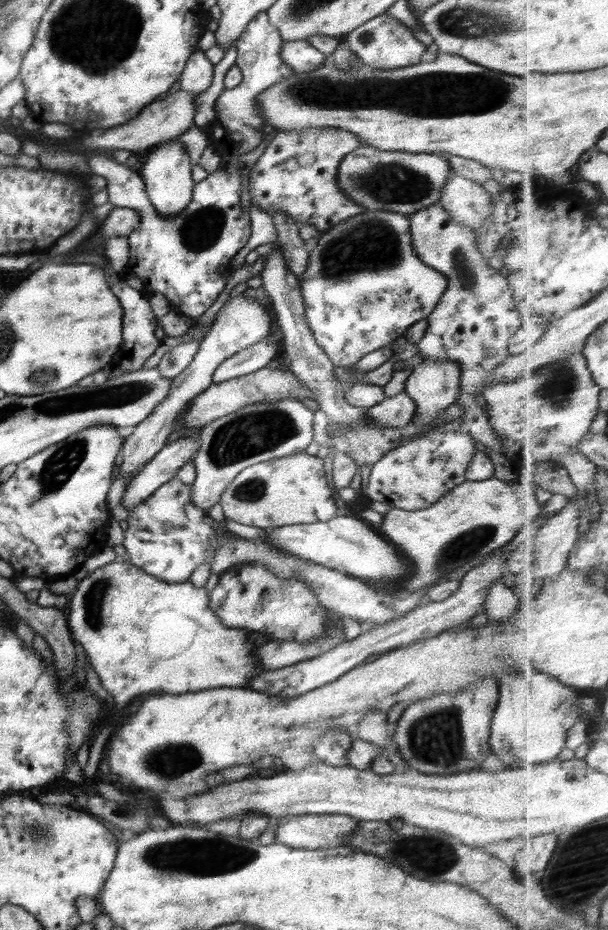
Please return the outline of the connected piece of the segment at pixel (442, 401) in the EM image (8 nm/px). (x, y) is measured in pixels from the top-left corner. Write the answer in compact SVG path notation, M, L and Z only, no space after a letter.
M423 360L410 372L404 392L416 403L412 421L430 423L458 400L461 369L452 360Z

